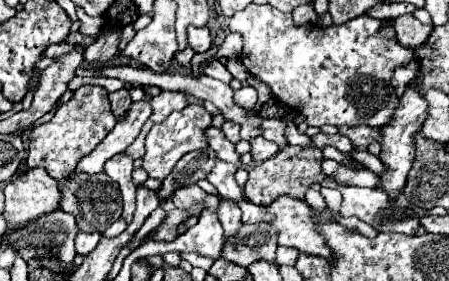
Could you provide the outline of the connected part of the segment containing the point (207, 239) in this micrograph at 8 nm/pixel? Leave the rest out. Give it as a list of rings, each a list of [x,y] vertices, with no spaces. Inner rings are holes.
[[[200,213],[198,223],[188,229],[186,233],[178,235],[174,241],[146,241],[138,249],[134,249],[126,259],[128,263],[134,263],[136,259],[153,255],[164,255],[168,251],[190,251],[198,253],[210,259],[222,257],[226,245],[226,237],[222,231],[222,225],[218,221],[216,213]],[[200,247],[200,249],[198,249]]]

